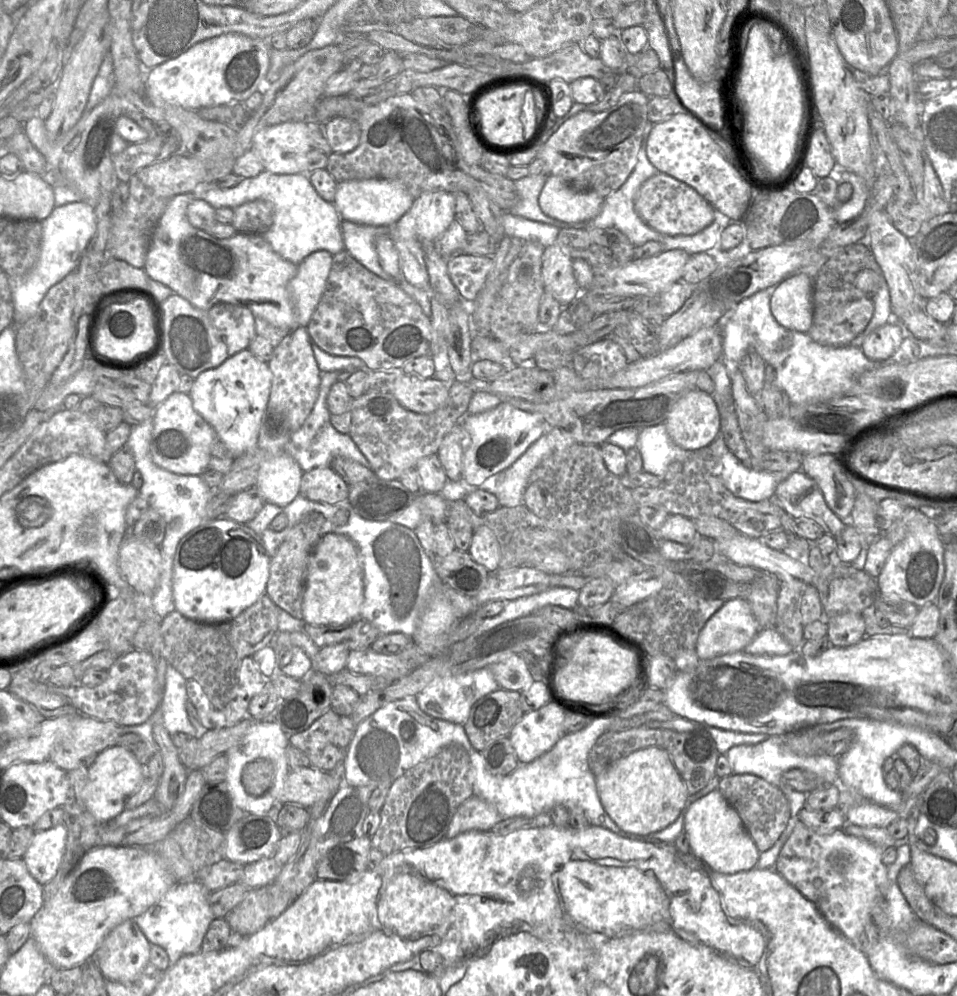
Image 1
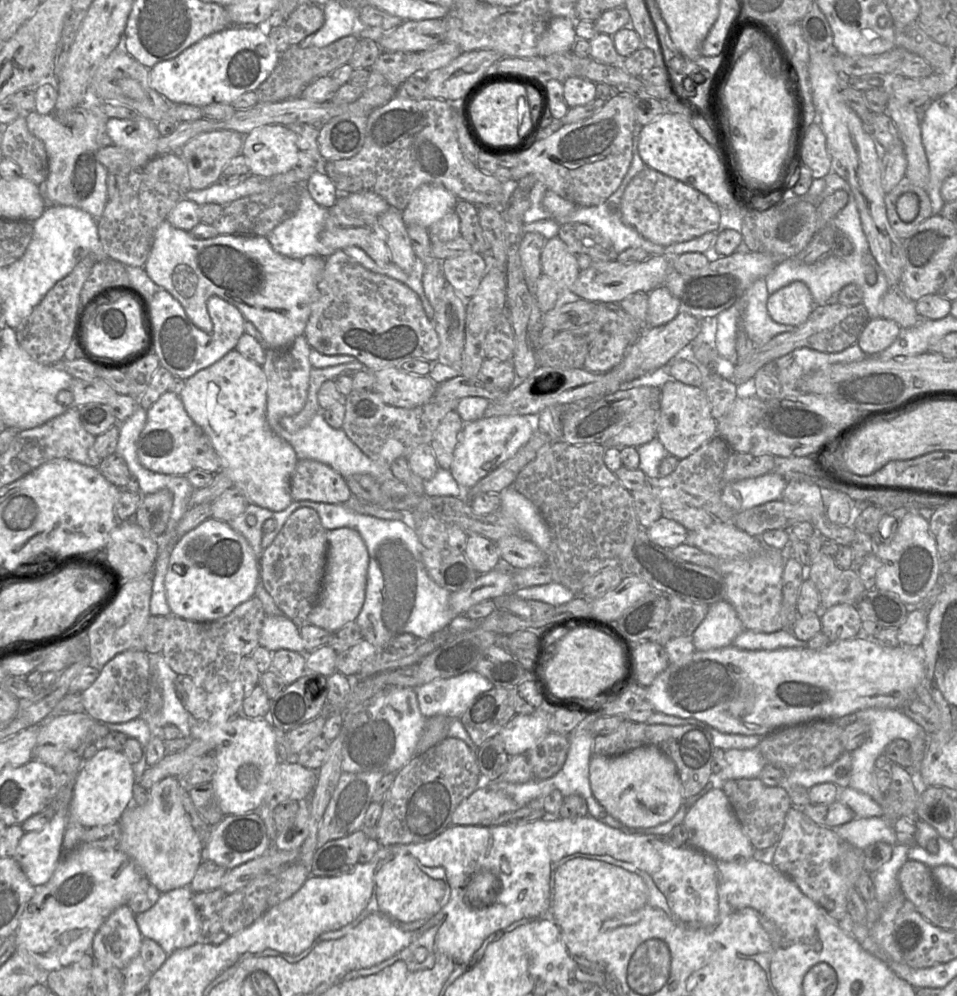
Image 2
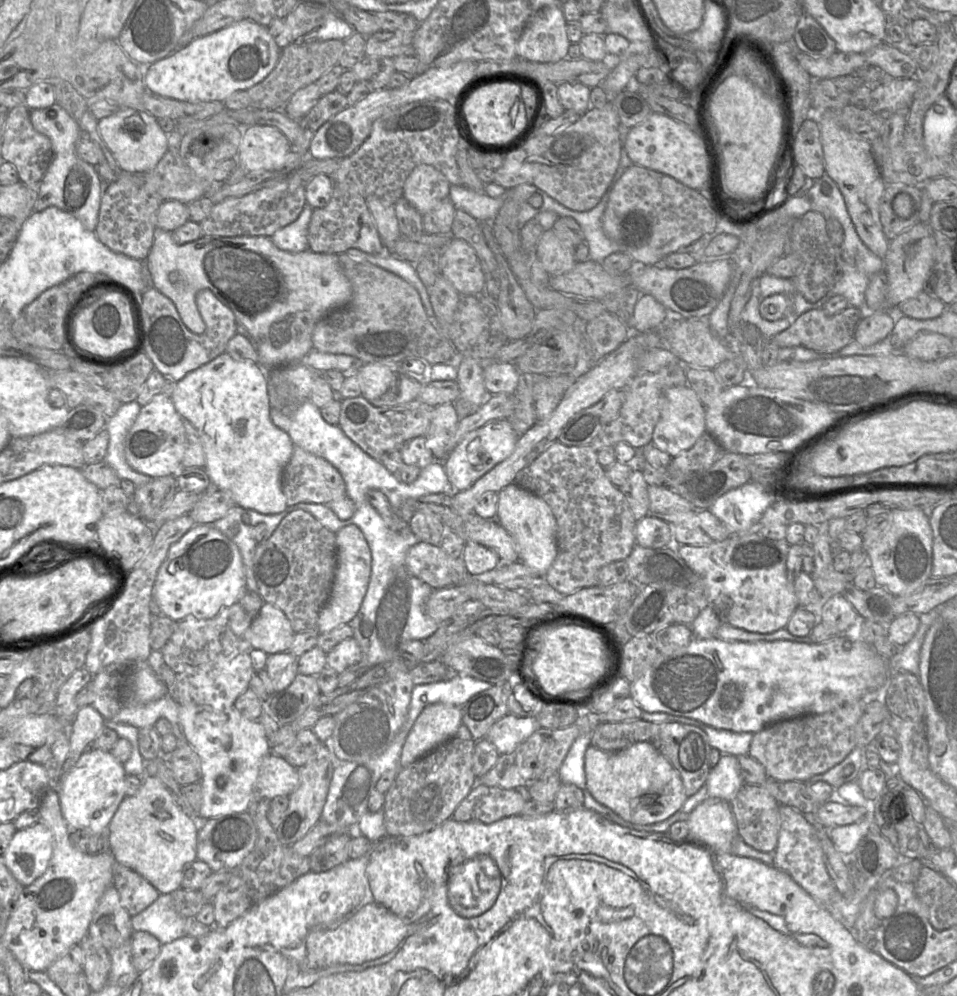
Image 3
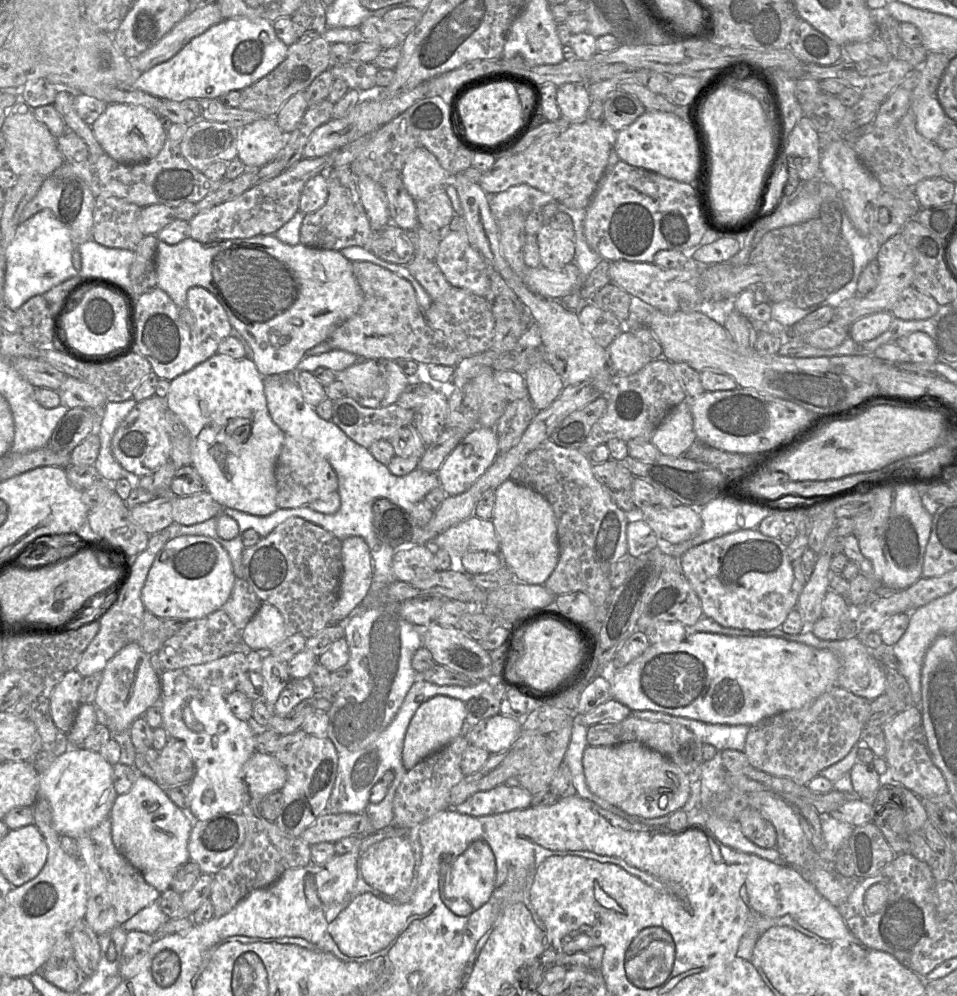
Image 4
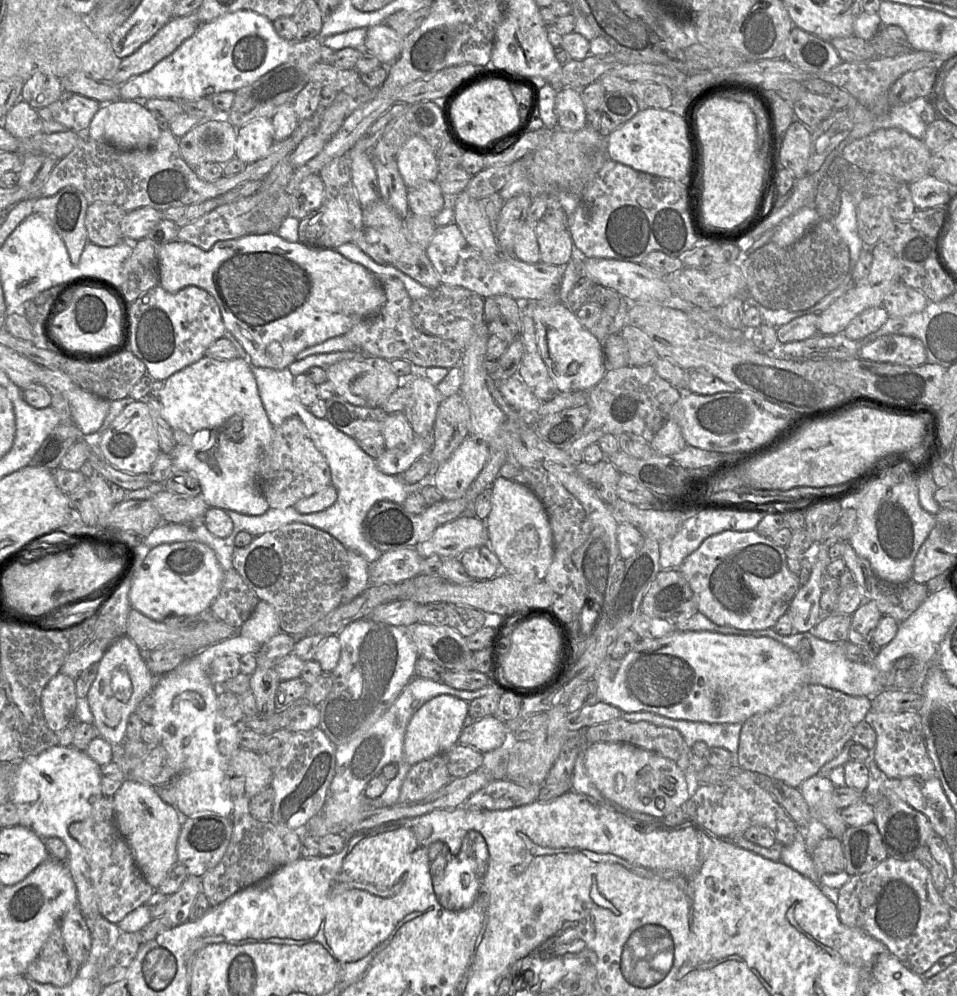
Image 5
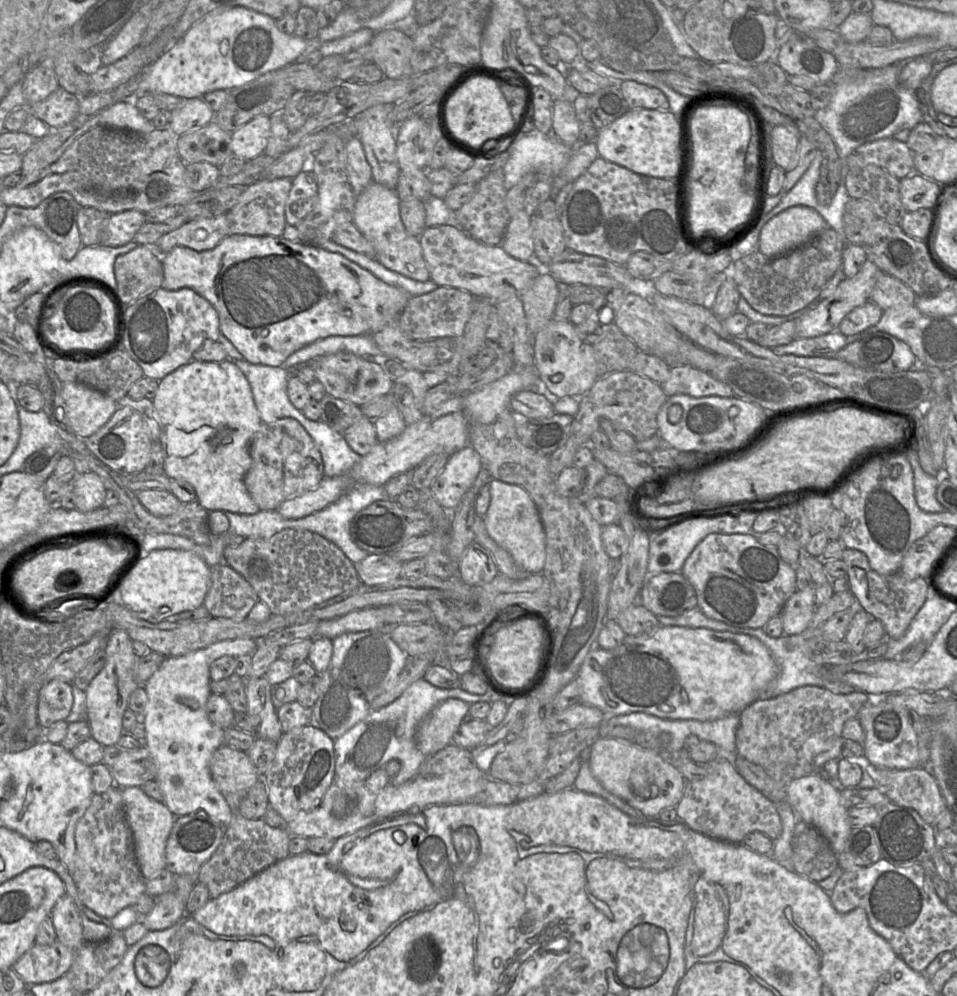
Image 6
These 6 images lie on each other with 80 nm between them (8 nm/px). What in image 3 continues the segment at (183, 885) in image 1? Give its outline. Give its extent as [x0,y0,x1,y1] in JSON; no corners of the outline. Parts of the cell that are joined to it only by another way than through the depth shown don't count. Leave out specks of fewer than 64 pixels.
[131,894,185,945]

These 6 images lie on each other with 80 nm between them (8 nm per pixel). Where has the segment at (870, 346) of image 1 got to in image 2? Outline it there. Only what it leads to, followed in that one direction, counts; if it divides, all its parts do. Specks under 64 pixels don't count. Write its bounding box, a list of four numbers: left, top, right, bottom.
[857,318,900,354]

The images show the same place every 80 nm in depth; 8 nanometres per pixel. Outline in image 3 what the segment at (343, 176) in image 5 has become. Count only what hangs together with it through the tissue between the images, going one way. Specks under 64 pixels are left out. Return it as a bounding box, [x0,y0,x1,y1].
[307,184,385,255]

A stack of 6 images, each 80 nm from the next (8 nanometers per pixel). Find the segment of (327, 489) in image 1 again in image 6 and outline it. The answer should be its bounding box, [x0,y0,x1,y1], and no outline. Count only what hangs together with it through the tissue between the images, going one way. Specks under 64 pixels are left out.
[244,418,325,510]

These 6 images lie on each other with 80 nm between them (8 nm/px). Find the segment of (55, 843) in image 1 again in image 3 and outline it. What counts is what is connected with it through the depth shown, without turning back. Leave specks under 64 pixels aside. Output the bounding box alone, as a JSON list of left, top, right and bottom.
[3,822,52,887]

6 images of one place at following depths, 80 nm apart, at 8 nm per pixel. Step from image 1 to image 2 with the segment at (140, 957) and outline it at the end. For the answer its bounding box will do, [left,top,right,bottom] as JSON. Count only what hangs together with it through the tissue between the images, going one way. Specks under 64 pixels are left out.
[93,906,142,971]

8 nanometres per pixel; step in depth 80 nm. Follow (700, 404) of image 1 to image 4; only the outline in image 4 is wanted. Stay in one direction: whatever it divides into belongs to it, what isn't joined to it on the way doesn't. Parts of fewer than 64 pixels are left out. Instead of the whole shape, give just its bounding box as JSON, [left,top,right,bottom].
[651,398,697,456]

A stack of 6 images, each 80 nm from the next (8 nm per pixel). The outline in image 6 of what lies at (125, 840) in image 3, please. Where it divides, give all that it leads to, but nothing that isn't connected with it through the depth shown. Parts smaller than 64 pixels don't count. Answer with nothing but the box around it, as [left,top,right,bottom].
[120,786,178,881]

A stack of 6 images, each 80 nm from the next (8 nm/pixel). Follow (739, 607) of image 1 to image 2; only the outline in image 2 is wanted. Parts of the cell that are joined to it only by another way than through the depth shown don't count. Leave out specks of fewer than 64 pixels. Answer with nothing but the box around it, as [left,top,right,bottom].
[692,600,744,651]

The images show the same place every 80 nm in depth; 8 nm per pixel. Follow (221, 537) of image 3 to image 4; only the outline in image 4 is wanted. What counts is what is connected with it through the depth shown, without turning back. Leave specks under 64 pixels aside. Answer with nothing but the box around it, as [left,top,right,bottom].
[142,536,235,619]

